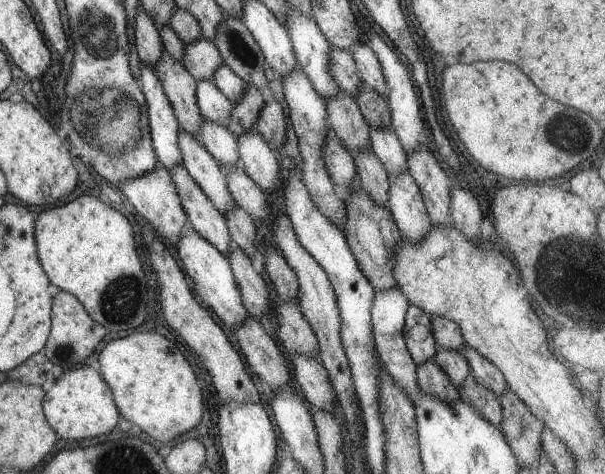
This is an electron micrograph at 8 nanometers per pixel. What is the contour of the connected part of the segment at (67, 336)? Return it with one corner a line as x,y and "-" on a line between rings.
60,290
52,301
52,328
43,349
44,354
55,367
59,365
63,372
71,371
71,368
83,365
83,361
95,352
107,331
91,319
83,304
74,295

